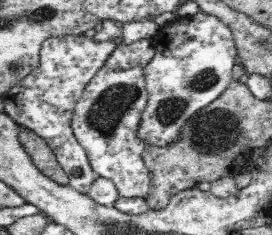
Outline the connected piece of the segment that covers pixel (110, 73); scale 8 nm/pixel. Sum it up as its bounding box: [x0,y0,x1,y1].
[72,39,154,198]

